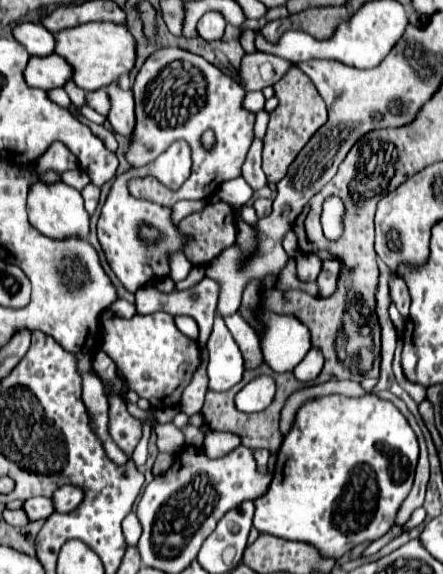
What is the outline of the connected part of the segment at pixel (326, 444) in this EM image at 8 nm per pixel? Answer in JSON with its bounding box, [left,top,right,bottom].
[254,392,418,558]

